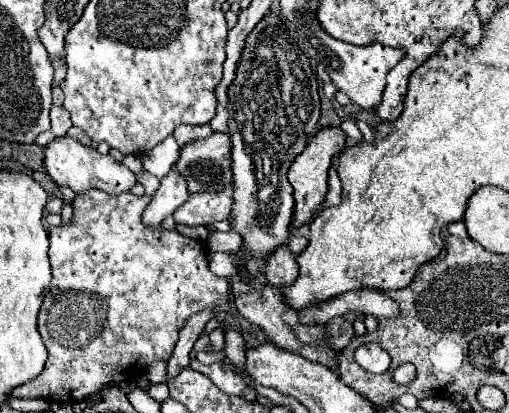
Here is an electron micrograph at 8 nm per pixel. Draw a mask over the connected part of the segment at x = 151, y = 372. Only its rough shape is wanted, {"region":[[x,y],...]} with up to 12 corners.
{"region":[[164,361],[149,365],[146,374],[151,383],[169,380]]}

